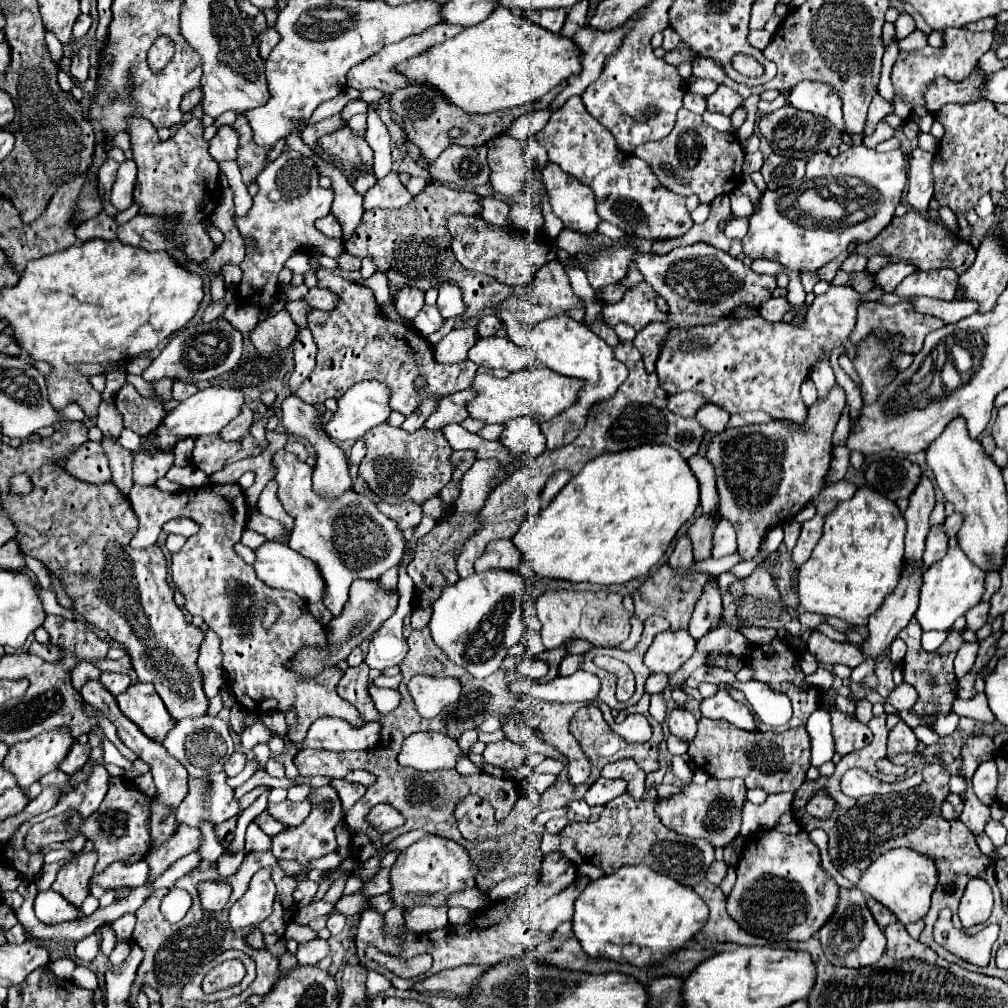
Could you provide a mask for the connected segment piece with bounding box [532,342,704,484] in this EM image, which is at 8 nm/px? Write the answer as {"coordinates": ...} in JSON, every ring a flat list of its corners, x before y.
{"coordinates":[[620,342,614,348,614,356,620,362,624,362,630,370,626,382,616,390,612,398,598,402,590,410,588,422,578,438,574,438,568,446,562,446,556,450,544,450,544,454,532,464,538,484,548,480,554,472,560,472,560,470,578,474,588,460,600,456,606,450,618,452,618,450,636,448,640,444,658,442,658,444,668,444,676,448,684,458,690,458,692,454,698,452,702,436,704,436,704,428,696,420,686,420,666,410,666,392,660,388,656,374,646,374,640,352]]}

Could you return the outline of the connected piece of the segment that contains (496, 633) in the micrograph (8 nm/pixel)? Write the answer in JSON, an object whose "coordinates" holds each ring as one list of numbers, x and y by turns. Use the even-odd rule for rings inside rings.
{"coordinates":[[516,570,474,572,472,576,446,586,434,602,434,614,430,618,434,642,452,662,464,666,474,678,490,676,502,666,508,648,518,644,526,630,522,618,524,590,524,576]]}

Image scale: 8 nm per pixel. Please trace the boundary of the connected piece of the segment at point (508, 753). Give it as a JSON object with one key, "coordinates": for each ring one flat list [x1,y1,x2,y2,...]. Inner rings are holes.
{"coordinates":[[510,738,486,744,486,748,482,752,482,756,484,756,484,760,488,764,500,766,506,772,514,770,514,768,520,768,528,754,530,754,530,750,524,744,518,744,518,742,510,740]]}

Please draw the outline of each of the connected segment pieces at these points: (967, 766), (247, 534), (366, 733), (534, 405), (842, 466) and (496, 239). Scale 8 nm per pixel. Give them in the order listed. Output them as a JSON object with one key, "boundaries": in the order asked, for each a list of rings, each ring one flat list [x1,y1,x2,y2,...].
{"boundaries":[[[972,736,966,740,962,748,962,768,960,774,964,774,968,780,972,780,976,768,994,756,994,742,990,736]],[[245,530,241,538,241,542,252,549,258,548,265,541,266,539,264,536,252,530]],[[318,718,310,728,304,740,288,742,282,754,271,754,271,759,283,763,285,776,289,779,299,776,298,769,293,765,293,759,305,748,326,749,336,752,346,750,372,750,372,746,380,740,380,722,368,722,368,726,352,728,346,720,338,718]],[[544,364,528,366,520,372,510,374,504,380,498,380,490,374,478,374,478,378,472,384,478,396,468,404,468,412,472,418,482,420,486,424,504,424,518,416,530,416,538,424,542,424,542,422,548,422,550,418,560,416,564,410,568,410,568,406,574,406,582,386,584,386,584,380,556,374]],[[846,446,834,450,834,454,832,454,832,468,830,468,830,474,826,478,826,484,844,478,846,470,848,470,848,454,850,454,850,450]],[[454,216,448,220,448,228,452,234,452,250,456,254,456,260,474,272,488,274,496,278,498,282,510,284,510,286,520,286,520,284,530,284,534,280,534,274,540,266,556,258,554,246,538,246,526,248,526,244,512,234,508,234,508,228,496,228,488,222,484,222,478,216]]]}

